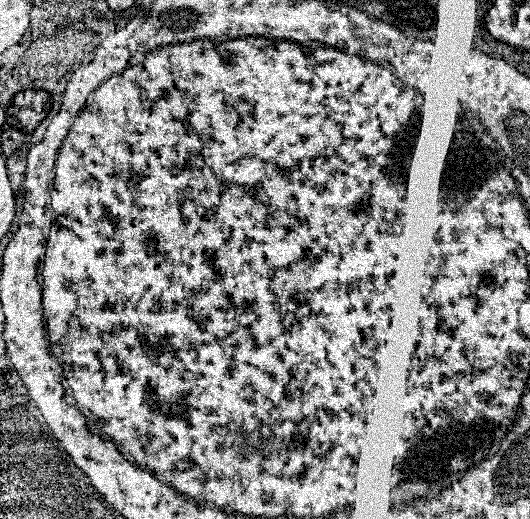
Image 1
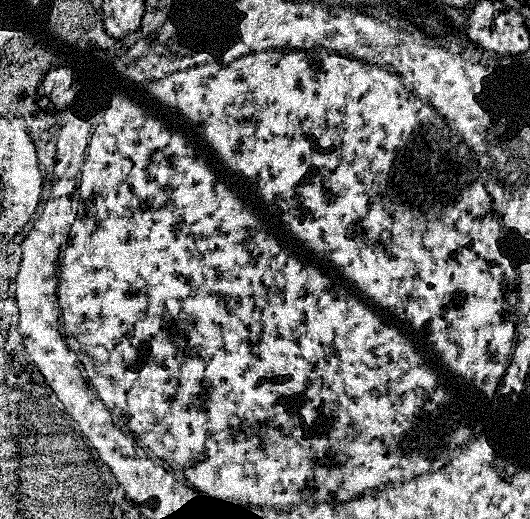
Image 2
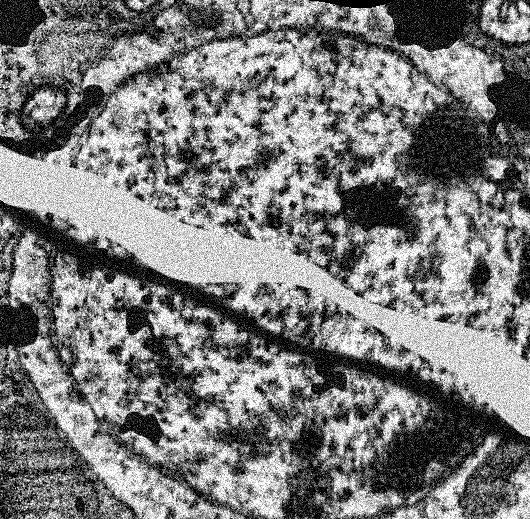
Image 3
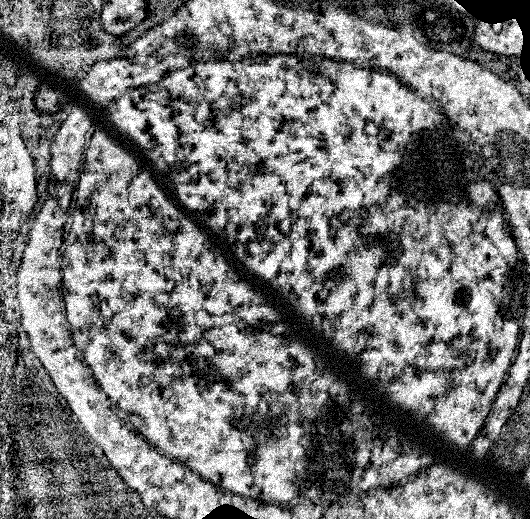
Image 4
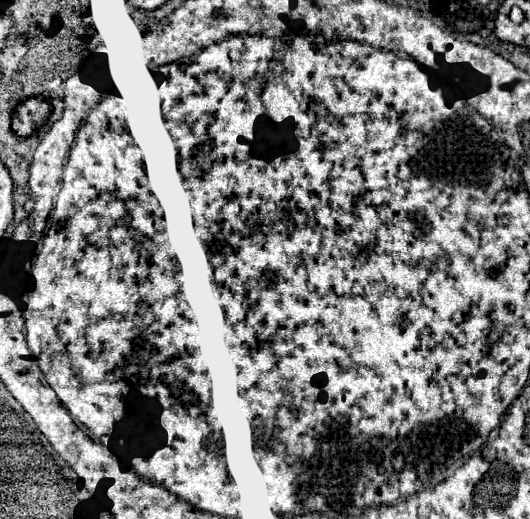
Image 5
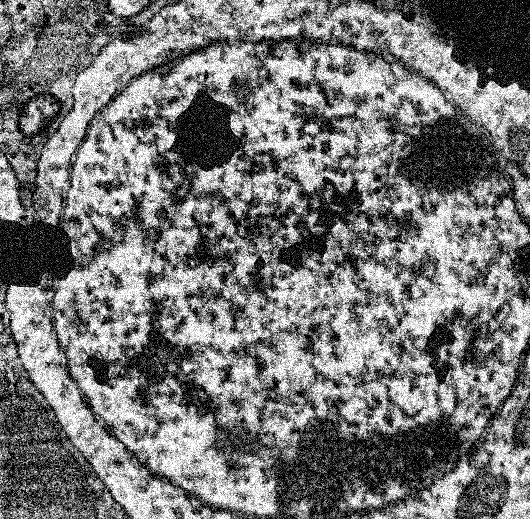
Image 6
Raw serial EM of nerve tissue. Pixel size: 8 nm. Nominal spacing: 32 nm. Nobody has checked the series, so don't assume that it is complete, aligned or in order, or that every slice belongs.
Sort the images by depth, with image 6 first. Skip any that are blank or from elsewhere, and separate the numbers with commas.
6, 5, 4, 3, 2, 1

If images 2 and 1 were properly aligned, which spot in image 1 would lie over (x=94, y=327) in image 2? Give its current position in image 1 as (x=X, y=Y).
(x=76, y=336)

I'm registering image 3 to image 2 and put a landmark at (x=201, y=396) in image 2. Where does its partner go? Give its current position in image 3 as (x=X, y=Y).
(x=191, y=406)

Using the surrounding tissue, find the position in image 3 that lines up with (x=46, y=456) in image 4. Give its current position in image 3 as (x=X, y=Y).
(x=33, y=473)

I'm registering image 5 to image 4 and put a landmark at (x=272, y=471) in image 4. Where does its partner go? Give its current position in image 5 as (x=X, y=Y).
(x=272, y=483)

